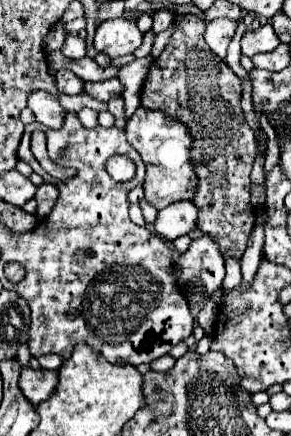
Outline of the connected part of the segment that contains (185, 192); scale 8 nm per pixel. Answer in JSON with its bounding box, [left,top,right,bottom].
[126,107,198,211]

